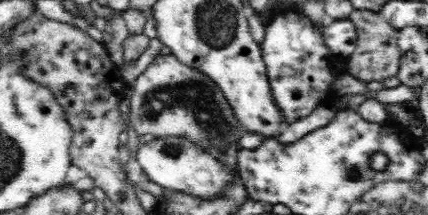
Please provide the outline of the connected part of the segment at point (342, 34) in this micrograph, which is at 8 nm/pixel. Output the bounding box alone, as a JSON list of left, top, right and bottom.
[321,19,357,57]

